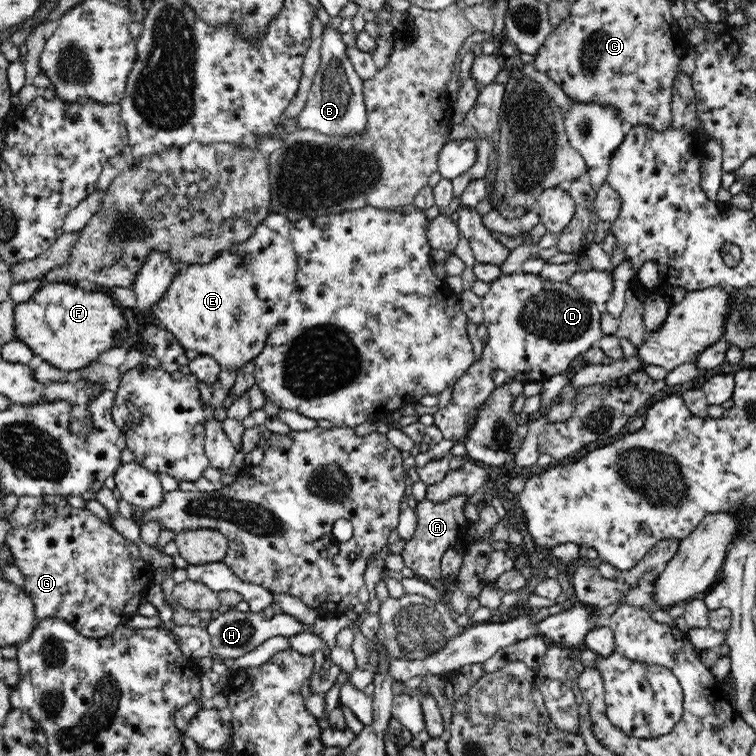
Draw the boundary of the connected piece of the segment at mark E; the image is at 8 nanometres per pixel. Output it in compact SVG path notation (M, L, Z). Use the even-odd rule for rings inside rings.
M260 223L254 234L242 244L232 246L208 264L188 265L186 272L178 272L166 294L152 308L159 326L170 331L187 350L212 355L223 370L240 370L248 361L254 360L266 346L267 338L280 316L288 307L289 296L295 289L298 262L290 240Z

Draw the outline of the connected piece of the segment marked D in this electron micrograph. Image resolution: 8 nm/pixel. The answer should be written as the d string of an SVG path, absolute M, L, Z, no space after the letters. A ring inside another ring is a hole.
M517 272L496 278L489 285L489 292L481 298L484 309L483 324L488 331L488 341L483 346L482 356L475 360L452 386L452 398L448 404L433 414L433 424L442 431L444 439L460 440L460 436L466 432L468 414L488 399L490 391L496 387L491 378L496 369L503 370L522 384L544 381L567 371L575 356L584 354L592 346L597 346L605 335L601 329L602 307L584 298L578 290L566 282L552 282L539 275Z

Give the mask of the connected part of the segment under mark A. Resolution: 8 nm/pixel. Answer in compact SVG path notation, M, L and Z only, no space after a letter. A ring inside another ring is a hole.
M465 494L452 496L446 502L438 504L425 498L417 501L413 509L417 516L417 529L411 540L406 541L406 546L401 552L404 566L413 570L415 576L422 580L438 584L441 579L441 558L448 547L458 546L468 536L467 530L473 522L468 521L464 514L465 504L468 502Z

